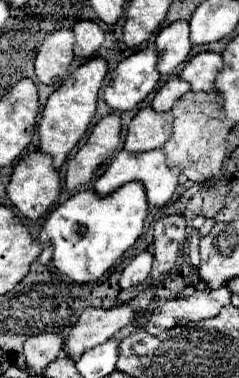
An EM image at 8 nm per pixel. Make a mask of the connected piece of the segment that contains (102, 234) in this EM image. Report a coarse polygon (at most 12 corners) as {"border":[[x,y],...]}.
{"border":[[139,182],[105,198],[81,190],[39,236],[53,266],[97,282],[147,216]]}

